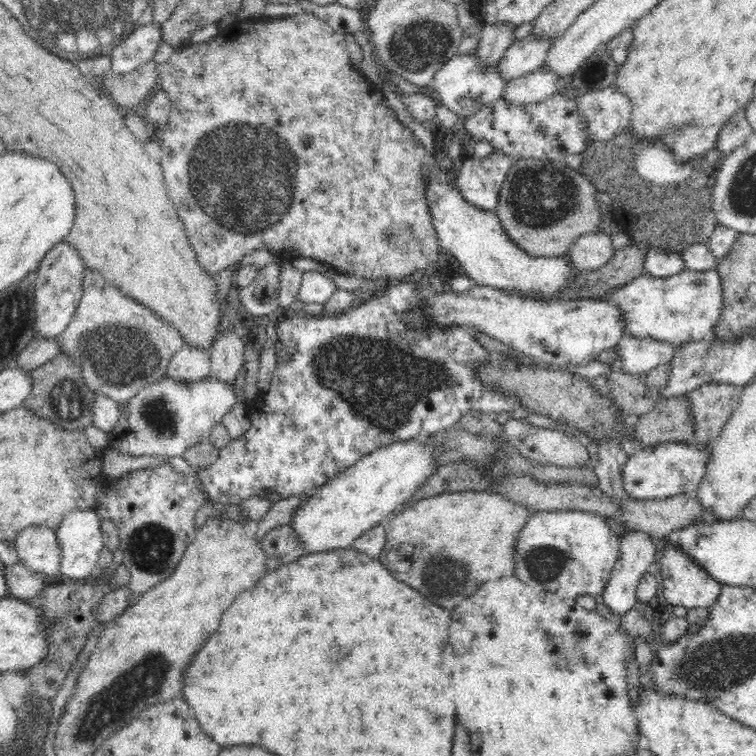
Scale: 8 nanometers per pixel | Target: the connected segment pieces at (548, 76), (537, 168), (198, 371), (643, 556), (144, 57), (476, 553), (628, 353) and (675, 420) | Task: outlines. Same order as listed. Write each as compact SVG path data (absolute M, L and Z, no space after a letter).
M545 66L505 84L503 99L514 106L530 106L557 92L560 79Z
M520 159L508 171L506 180L499 192L499 205L495 213L499 215L505 233L516 247L520 247L530 257L553 258L565 256L572 243L583 234L598 230L602 211L596 203L597 186L577 170L571 169L563 161Z
M185 344L169 360L167 377L186 384L202 382L209 377L210 369L209 350Z
M627 531L621 536L619 559L616 561L606 588L602 590L604 603L610 607L608 611L612 611L614 615L620 615L620 618L622 618L623 614L626 614L626 611L638 604L639 600L636 594L638 583L642 580L644 574L657 566L661 553L656 550L656 544L652 540L653 537L644 531Z
M153 22L138 26L111 51L111 74L129 73L152 61L161 44L160 26Z
M488 492L439 494L414 502L392 516L385 534L384 550L379 561L390 568L388 552L396 544L414 546L410 572L394 572L396 578L420 590L438 606L454 610L464 598L474 594L482 582L515 574L515 551L518 532L534 516L534 510L518 506L504 496Z
M625 333L616 347L618 365L623 372L641 377L662 363L671 364L678 348L669 342L640 338L630 333Z
M688 395L662 398L654 408L634 421L634 435L645 448L660 442L685 442L694 439L695 426Z

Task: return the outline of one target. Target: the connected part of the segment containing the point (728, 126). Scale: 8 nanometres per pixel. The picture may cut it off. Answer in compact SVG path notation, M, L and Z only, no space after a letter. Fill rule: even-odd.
M745 109L737 110L720 131L715 147L728 155L742 146L752 132L754 129L747 119Z

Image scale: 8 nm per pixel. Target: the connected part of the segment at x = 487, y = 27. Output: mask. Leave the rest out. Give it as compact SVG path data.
M509 22L502 24L483 24L480 30L481 38L472 52L485 66L497 66L506 49L513 44L515 26Z

